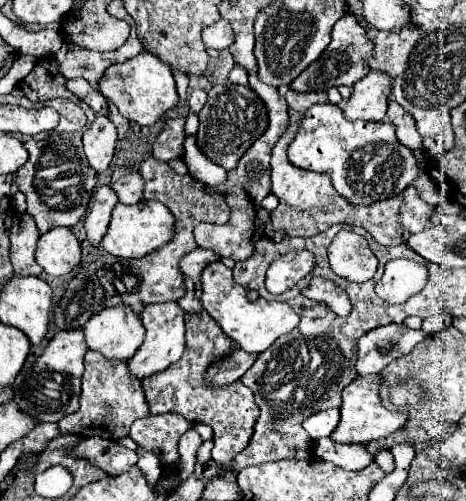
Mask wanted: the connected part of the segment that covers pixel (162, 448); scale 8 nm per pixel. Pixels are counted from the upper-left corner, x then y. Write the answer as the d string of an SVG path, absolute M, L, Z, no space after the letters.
M176 413L154 415L150 419L140 419L130 429L130 439L140 447L160 457L162 465L172 465L178 455L178 439L190 429L190 421Z

